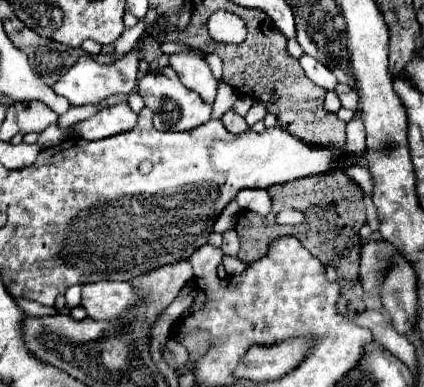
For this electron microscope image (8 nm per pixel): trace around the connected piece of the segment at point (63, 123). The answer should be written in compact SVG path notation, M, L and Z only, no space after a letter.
M89 103L89 105L81 105L81 107L71 107L65 115L61 115L61 117L57 119L57 127L65 129L65 127L73 125L75 121L85 121L85 119L93 117L99 109L103 109L103 103L95 103L95 105Z

